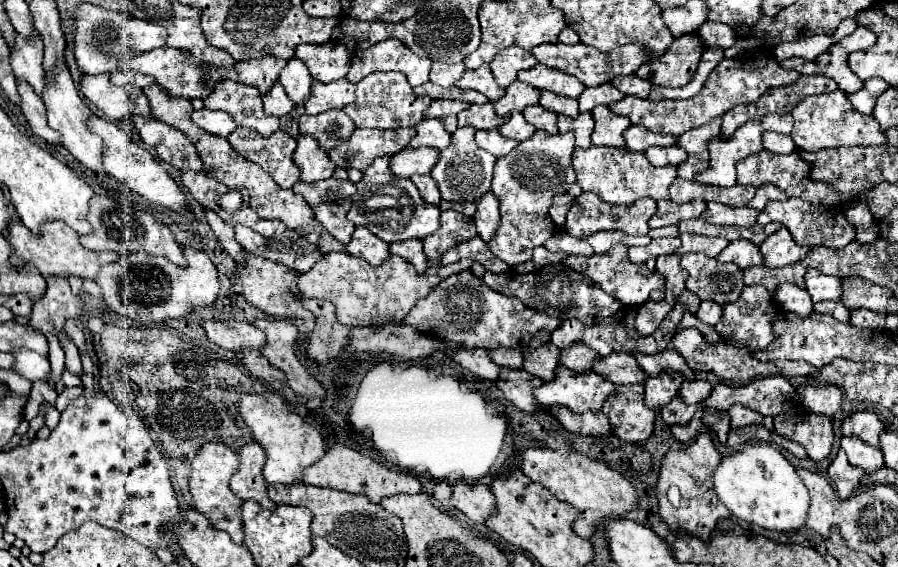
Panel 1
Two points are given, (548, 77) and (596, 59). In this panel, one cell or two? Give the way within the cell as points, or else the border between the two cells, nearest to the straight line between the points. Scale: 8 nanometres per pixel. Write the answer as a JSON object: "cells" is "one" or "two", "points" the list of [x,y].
{"cells":"two","points":[[538,63],[571,74],[571,76],[575,76],[586,87]]}

